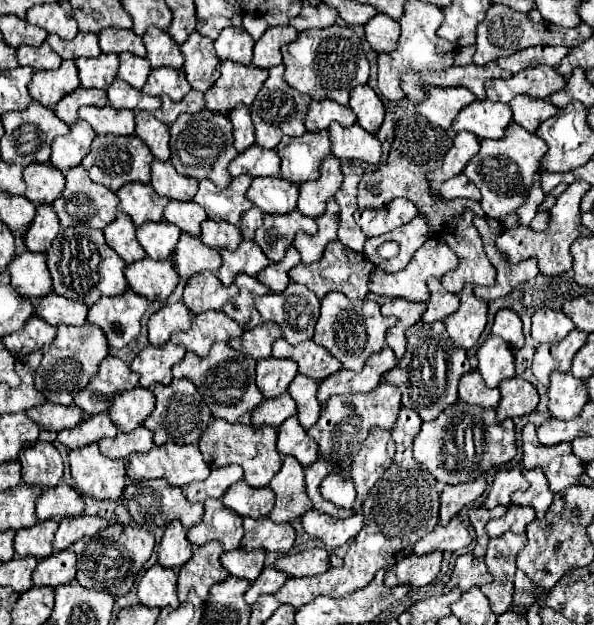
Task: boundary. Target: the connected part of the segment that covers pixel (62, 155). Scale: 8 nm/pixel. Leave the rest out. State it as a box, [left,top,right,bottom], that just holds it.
[50,121,96,171]

